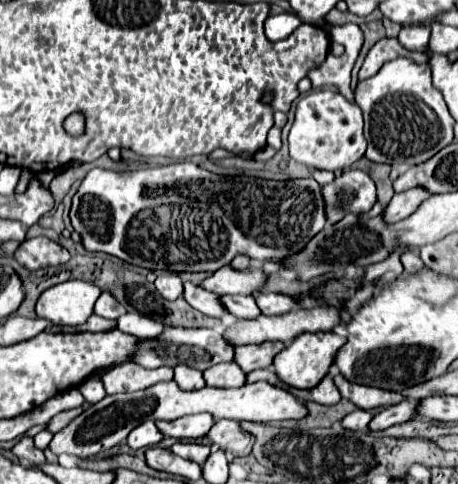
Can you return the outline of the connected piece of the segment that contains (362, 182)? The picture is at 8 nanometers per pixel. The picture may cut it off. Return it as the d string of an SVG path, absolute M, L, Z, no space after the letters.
M361 170L343 172L331 184L323 186L323 196L327 204L327 220L331 224L341 220L347 212L367 212L377 202L375 184L369 174Z

